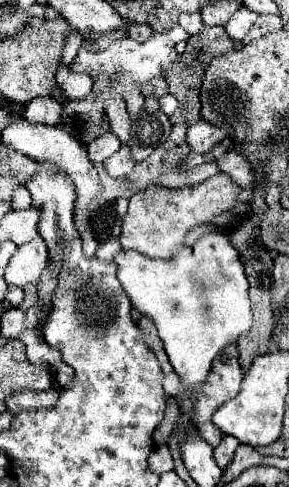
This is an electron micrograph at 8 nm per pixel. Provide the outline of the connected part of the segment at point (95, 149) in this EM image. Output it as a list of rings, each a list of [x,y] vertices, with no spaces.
[[[107,131],[105,135],[101,135],[101,137],[93,139],[91,143],[87,143],[89,161],[93,161],[93,163],[105,161],[109,155],[117,153],[117,151],[119,151],[119,147],[121,147],[119,139],[117,139],[117,137],[115,137],[111,131]]]

